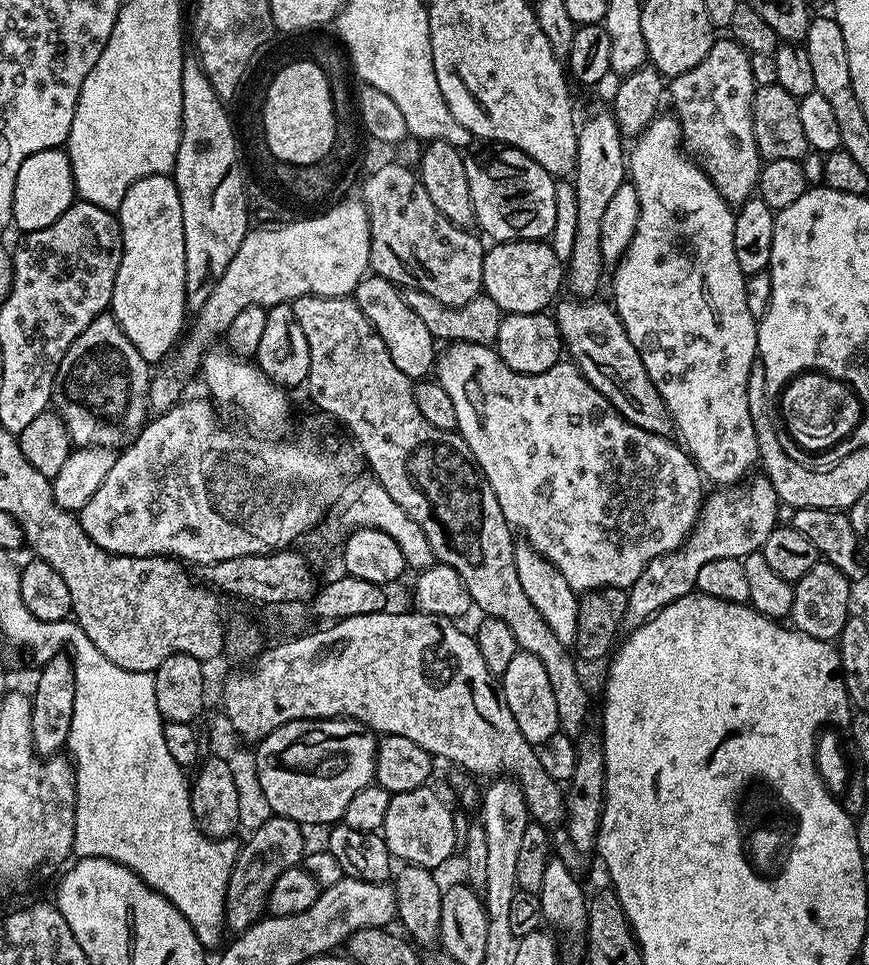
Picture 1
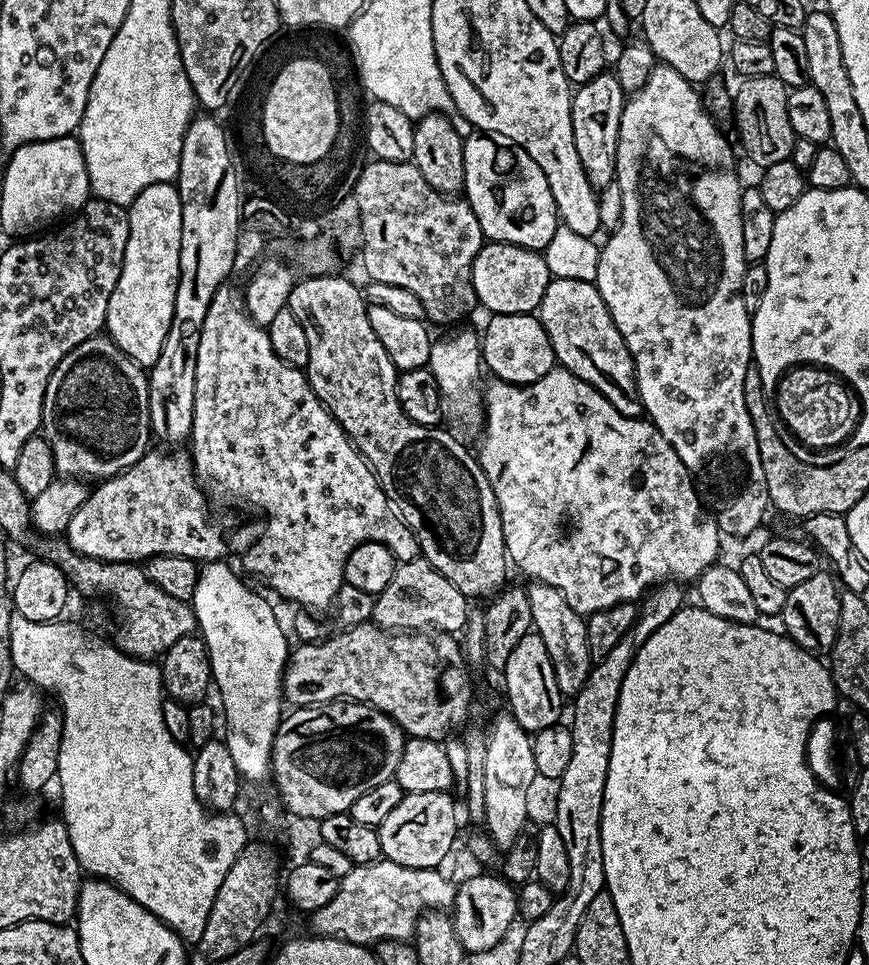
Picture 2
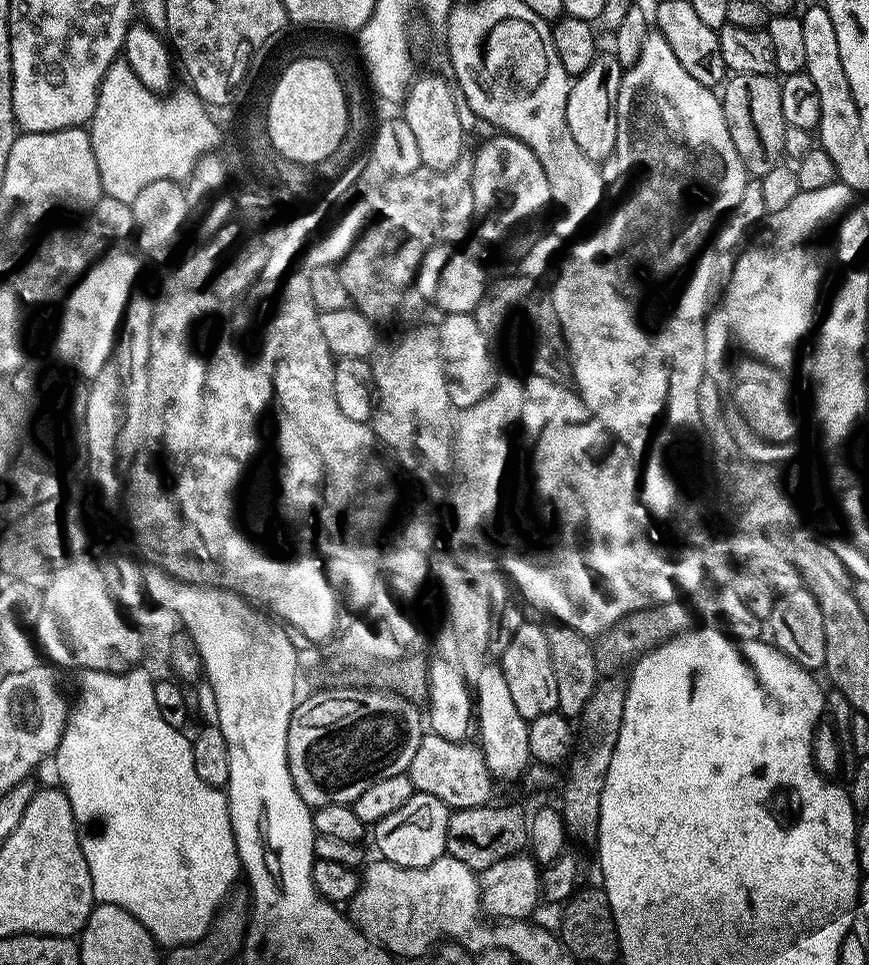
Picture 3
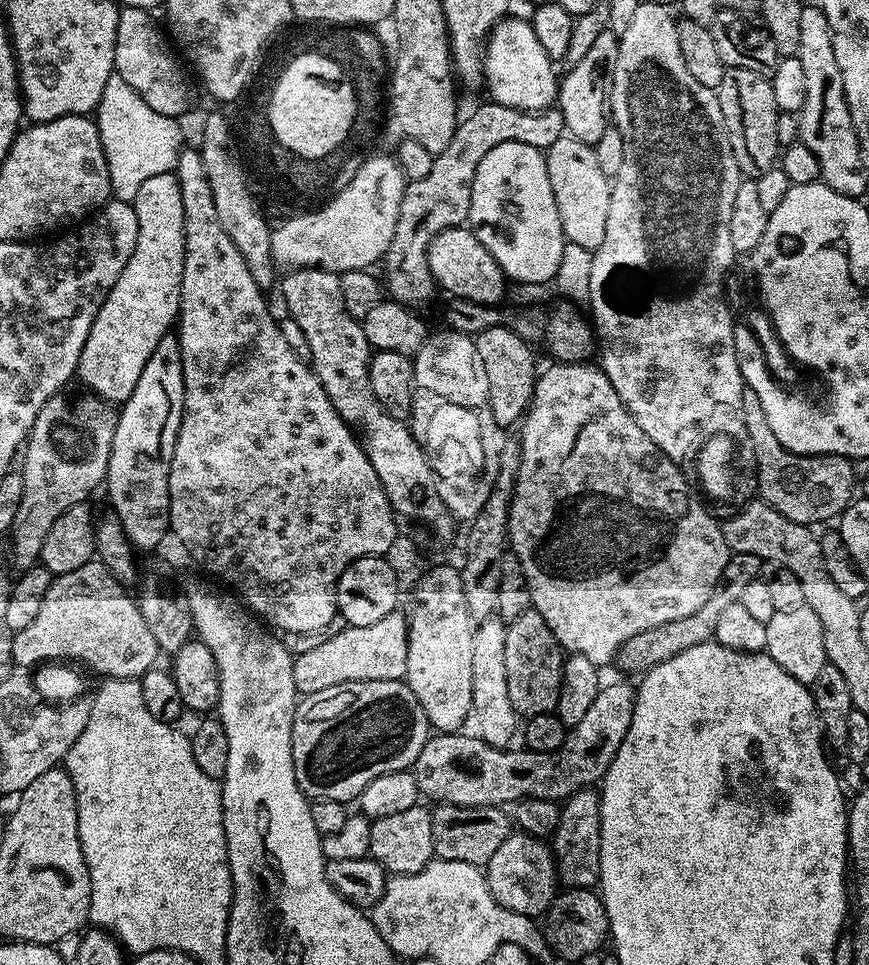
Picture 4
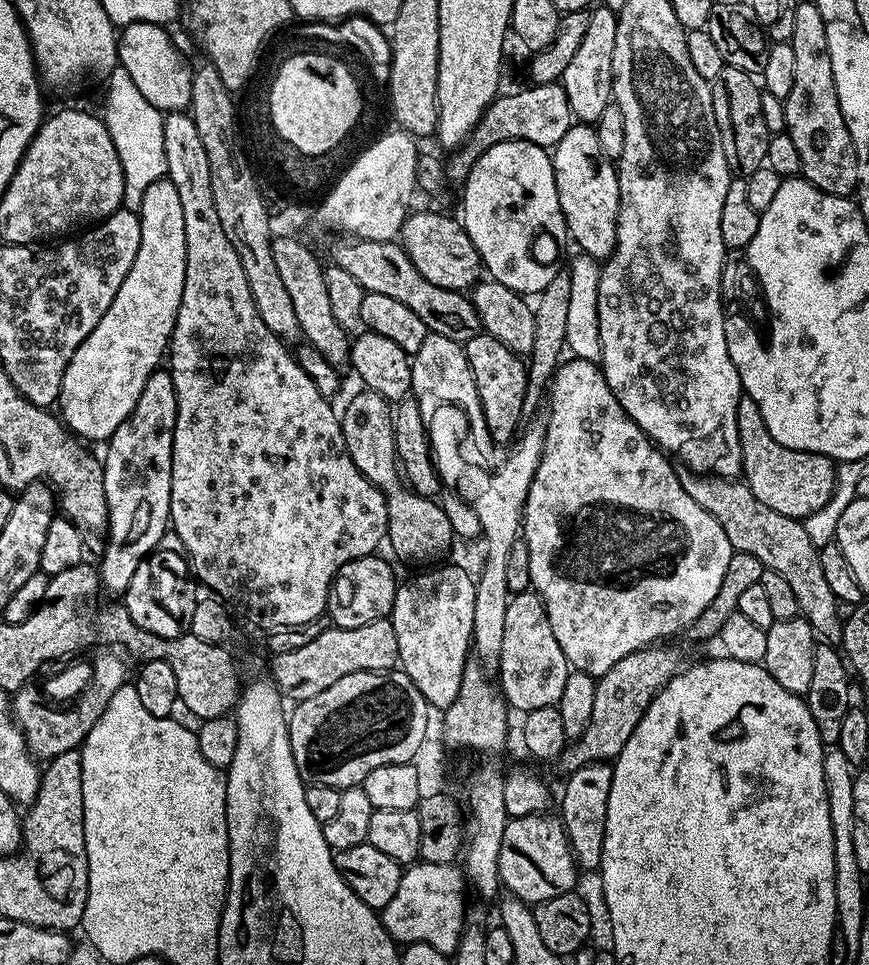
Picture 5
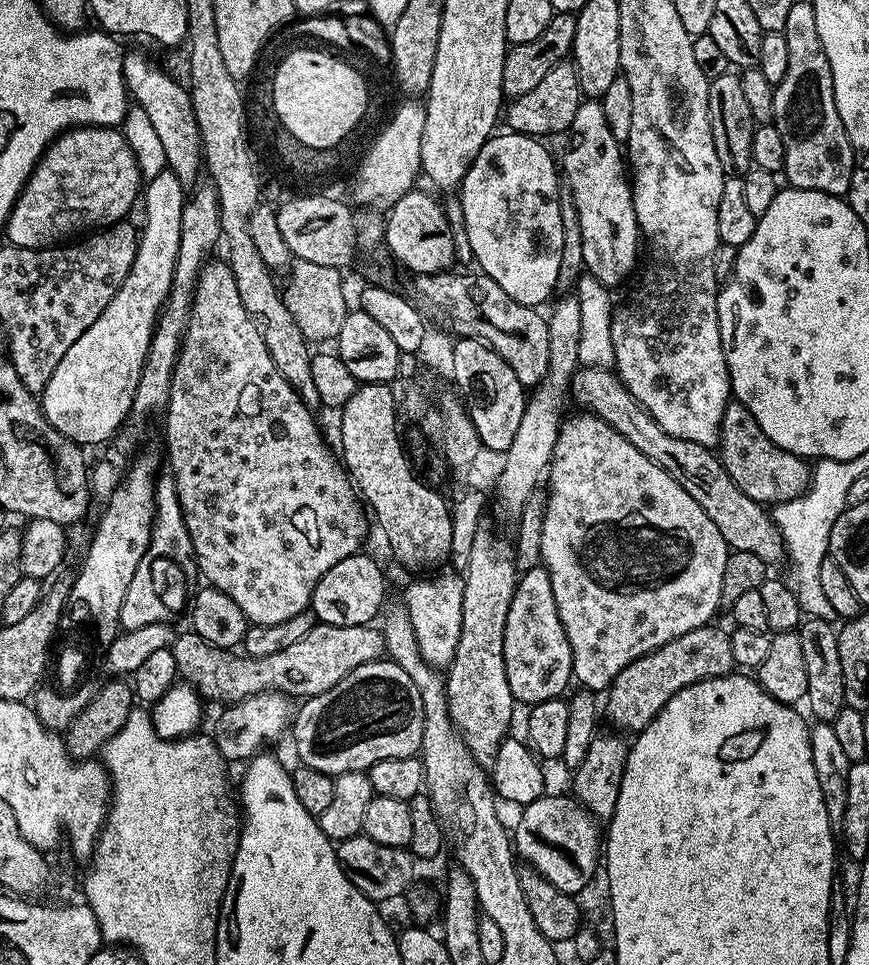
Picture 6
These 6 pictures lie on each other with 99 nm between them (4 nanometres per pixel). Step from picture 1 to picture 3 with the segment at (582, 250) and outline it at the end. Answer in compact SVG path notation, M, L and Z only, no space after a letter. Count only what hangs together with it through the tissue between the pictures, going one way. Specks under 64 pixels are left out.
M606 50L596 55L588 69L571 81L566 98L566 126L570 126L570 135L574 137L574 142L578 142L578 150L582 150L586 158L603 162L616 151L616 95L623 77L624 68L620 66L618 58Z

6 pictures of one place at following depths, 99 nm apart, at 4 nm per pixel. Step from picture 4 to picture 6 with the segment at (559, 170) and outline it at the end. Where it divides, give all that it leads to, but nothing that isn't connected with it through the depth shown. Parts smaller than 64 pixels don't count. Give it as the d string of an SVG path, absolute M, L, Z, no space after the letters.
M588 100L583 103L582 114L576 116L572 123L571 136L564 164L562 160L562 176L574 194L574 206L582 226L584 268L605 288L612 290L632 271L637 271L636 255L642 252L642 237L632 201L632 185L626 175L626 156L621 141L610 133L599 101Z

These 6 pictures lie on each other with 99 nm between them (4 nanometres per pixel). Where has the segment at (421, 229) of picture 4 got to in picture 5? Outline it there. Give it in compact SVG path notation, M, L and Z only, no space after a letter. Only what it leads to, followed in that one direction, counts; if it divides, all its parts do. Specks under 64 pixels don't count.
M563 83L532 84L521 92L508 92L497 95L492 104L482 114L476 124L476 129L468 135L467 140L447 157L447 179L454 182L463 182L470 174L474 162L490 150L498 142L507 140L525 140L539 148L553 149L566 136L574 125L574 117L570 110L570 102L566 98Z

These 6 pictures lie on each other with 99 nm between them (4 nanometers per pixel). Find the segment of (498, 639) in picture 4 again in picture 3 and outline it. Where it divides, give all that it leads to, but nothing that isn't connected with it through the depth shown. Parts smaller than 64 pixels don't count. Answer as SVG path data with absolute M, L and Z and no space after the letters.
M489 662L478 674L478 682L474 686L474 720L477 728L480 728L478 746L493 779L517 781L532 760L529 754L528 721L515 709L514 698L507 688L505 674L499 663Z

